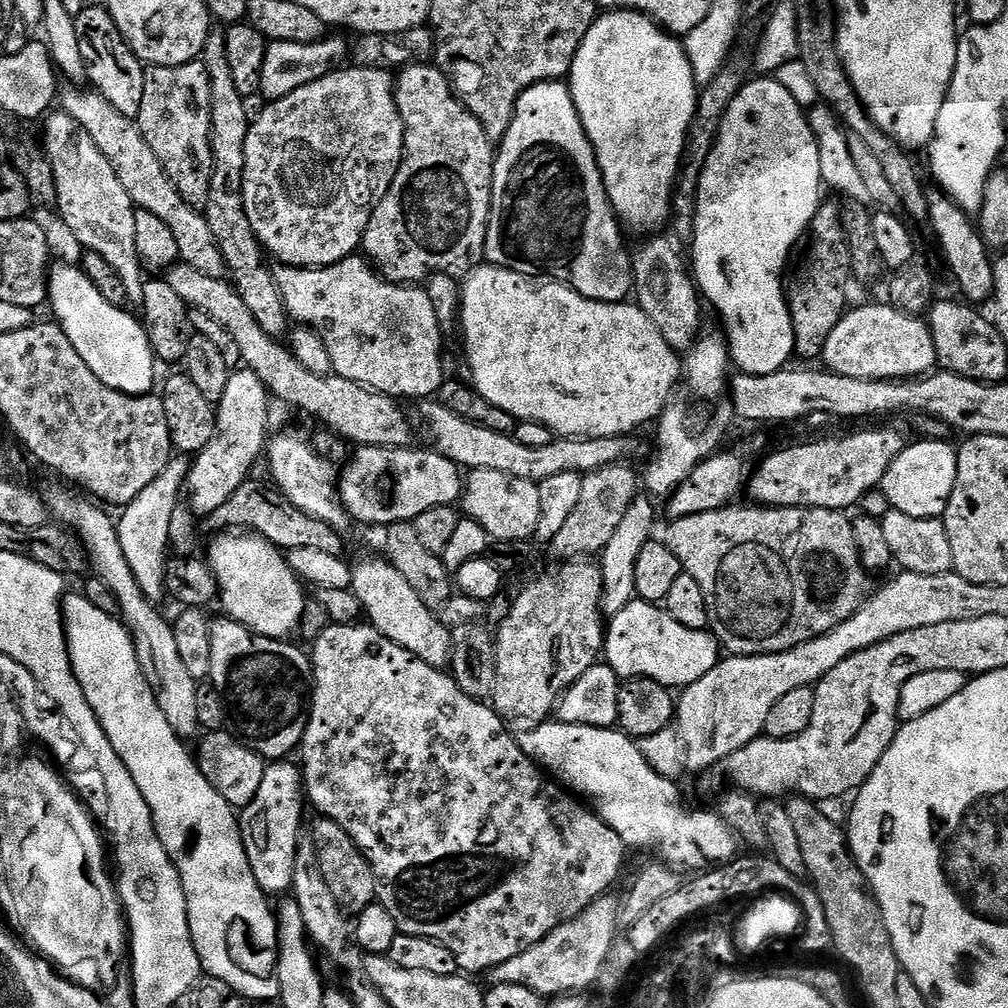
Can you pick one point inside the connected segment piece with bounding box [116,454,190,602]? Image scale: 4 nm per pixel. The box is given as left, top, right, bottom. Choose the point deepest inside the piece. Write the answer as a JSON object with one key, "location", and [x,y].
{"location":[149,515]}

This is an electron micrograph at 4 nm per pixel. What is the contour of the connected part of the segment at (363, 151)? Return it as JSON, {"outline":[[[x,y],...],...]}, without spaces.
{"outline":[[[345,66],[339,70],[333,70],[328,75],[318,78],[314,82],[310,82],[306,86],[302,86],[298,90],[294,90],[294,94],[286,94],[286,98],[281,100],[273,100],[265,103],[264,109],[260,113],[255,113],[254,119],[249,123],[248,133],[246,134],[246,170],[244,171],[244,209],[246,210],[246,218],[250,218],[250,226],[254,226],[254,234],[260,239],[260,245],[264,247],[265,253],[269,257],[277,256],[275,259],[281,264],[289,264],[290,266],[298,266],[299,268],[325,268],[334,262],[342,262],[342,258],[353,255],[364,243],[364,231],[370,222],[370,218],[374,214],[376,207],[382,202],[382,198],[390,190],[390,186],[394,182],[394,178],[398,174],[400,164],[404,161],[404,123],[402,122],[402,114],[400,107],[396,101],[396,82],[393,73],[385,70],[383,67],[368,68],[372,66],[360,66],[364,68],[351,68]]]}

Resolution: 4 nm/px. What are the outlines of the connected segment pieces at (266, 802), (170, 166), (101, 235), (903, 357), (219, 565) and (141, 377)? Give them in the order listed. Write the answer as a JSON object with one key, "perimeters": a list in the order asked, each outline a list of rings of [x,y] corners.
{"perimeters":[[[[272,762],[262,774],[262,786],[250,802],[239,813],[240,833],[246,846],[246,858],[250,858],[250,870],[265,894],[287,893],[294,882],[294,866],[298,846],[302,839],[300,827],[304,824],[306,793],[301,769],[292,762]]],[[[203,62],[149,67],[144,74],[142,110],[134,119],[178,194],[192,208],[207,208],[212,178],[212,90]]],[[[49,111],[43,124],[42,147],[52,163],[56,183],[55,207],[60,208],[65,226],[76,235],[81,249],[97,252],[114,268],[126,288],[127,303],[143,305],[146,273],[140,265],[138,246],[134,242],[138,209],[126,192],[126,186],[122,186],[122,178],[118,178],[114,166],[110,166],[110,158],[98,150],[94,138],[90,138],[90,134],[86,134],[83,126],[68,112]]],[[[888,302],[864,304],[861,308],[854,308],[845,311],[838,326],[834,326],[830,338],[826,338],[822,364],[827,371],[859,380],[911,380],[929,375],[937,367],[938,361],[932,331],[919,315],[899,312]]],[[[228,530],[217,535],[206,559],[216,575],[219,603],[224,603],[227,619],[236,620],[266,638],[282,640],[301,627],[306,603],[305,585],[289,566],[285,553],[263,537]]],[[[60,264],[48,277],[48,300],[55,323],[70,338],[70,346],[106,386],[127,396],[147,396],[153,391],[158,361],[148,341],[148,331],[123,307],[112,305],[82,267]]]]}

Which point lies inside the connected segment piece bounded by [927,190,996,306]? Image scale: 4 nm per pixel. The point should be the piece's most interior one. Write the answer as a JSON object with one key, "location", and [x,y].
{"location":[965,252]}

